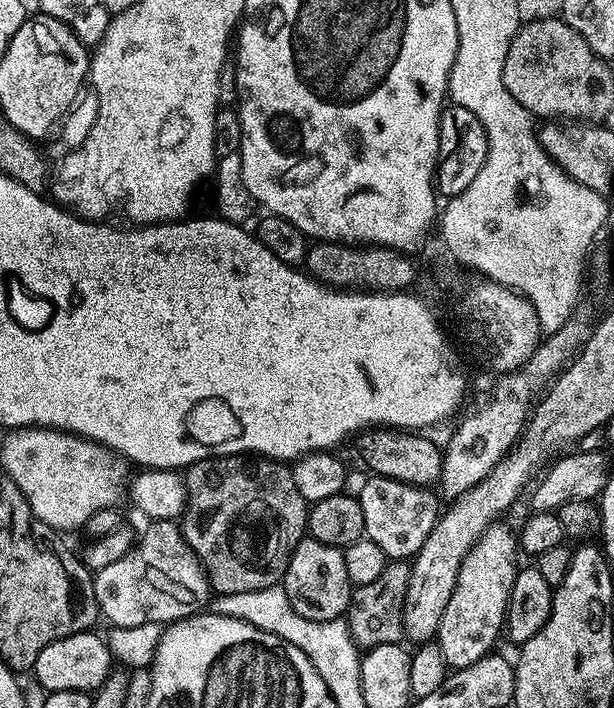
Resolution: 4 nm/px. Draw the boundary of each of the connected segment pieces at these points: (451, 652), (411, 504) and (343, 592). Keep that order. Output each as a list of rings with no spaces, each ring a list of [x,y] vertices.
[[[494,522],[480,535],[478,542],[474,542],[474,546],[466,554],[464,561],[460,563],[458,582],[454,582],[454,594],[450,594],[450,602],[446,605],[446,611],[442,613],[442,622],[434,637],[449,669],[465,668],[478,662],[495,649],[492,647],[495,646],[496,639],[501,639],[510,590],[514,586],[514,578],[518,571],[516,556],[518,557],[517,533],[515,531],[507,532],[500,522]]]
[[[369,475],[366,486],[358,497],[362,506],[362,522],[366,539],[381,548],[382,554],[386,554],[389,561],[411,561],[418,554],[418,550],[422,550],[422,542],[430,538],[430,530],[434,530],[438,519],[437,493],[433,492],[414,488],[394,478]]]
[[[305,535],[298,546],[294,546],[294,554],[286,566],[282,587],[292,609],[302,614],[302,618],[310,618],[314,622],[341,619],[348,611],[354,591],[350,574],[346,574],[343,551],[334,546],[326,546],[326,542],[318,542],[309,535]]]

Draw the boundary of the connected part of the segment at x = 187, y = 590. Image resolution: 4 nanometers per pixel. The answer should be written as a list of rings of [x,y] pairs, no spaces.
[[[153,520],[147,527],[125,556],[95,573],[91,581],[95,607],[103,619],[105,616],[109,620],[109,625],[118,628],[143,624],[167,626],[197,615],[207,605],[204,603],[208,596],[210,600],[208,576],[184,541],[179,523]]]

